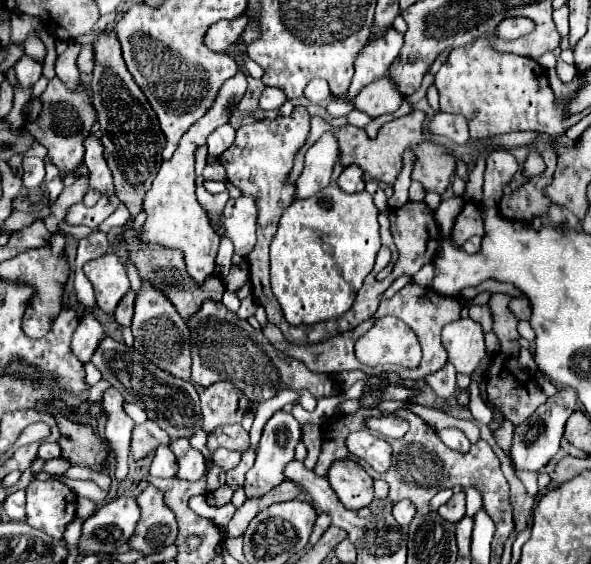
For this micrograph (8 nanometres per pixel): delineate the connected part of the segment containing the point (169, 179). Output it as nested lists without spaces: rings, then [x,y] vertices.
[[[240,71],[236,73],[236,77],[224,81],[224,85],[220,87],[212,107],[204,113],[204,117],[200,117],[180,139],[180,145],[176,149],[176,153],[172,155],[172,159],[164,161],[150,191],[144,197],[144,211],[146,211],[146,223],[142,227],[142,239],[150,241],[150,243],[162,243],[166,247],[176,247],[184,253],[186,259],[186,269],[188,273],[202,283],[208,275],[212,275],[214,271],[214,261],[216,261],[216,253],[218,253],[218,245],[220,245],[220,237],[216,237],[214,229],[208,223],[208,215],[206,211],[200,207],[200,203],[196,201],[194,195],[194,151],[196,147],[204,145],[208,135],[228,123],[228,115],[226,115],[226,105],[230,101],[240,101],[242,95],[246,91],[246,75]]]

